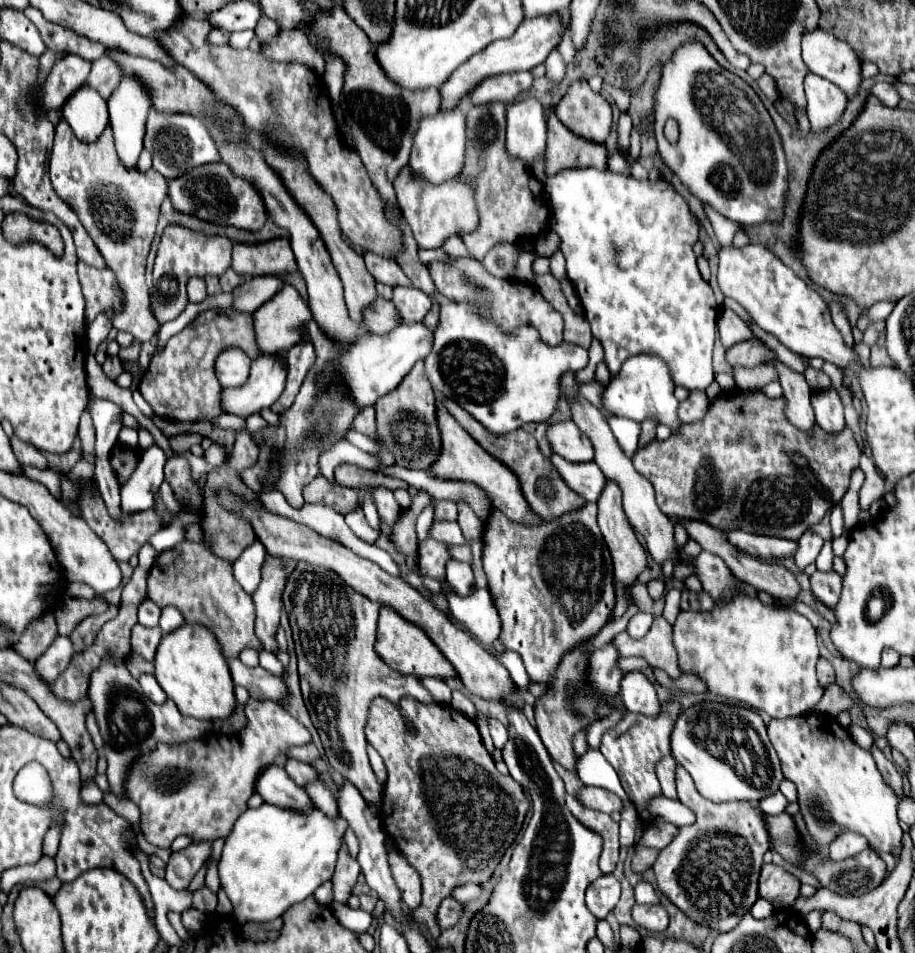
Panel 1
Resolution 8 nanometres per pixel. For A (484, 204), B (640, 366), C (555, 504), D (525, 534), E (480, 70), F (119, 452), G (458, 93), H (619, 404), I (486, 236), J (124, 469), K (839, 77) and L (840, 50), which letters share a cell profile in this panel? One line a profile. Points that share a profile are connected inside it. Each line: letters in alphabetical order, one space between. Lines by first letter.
A I
B H
C
D
E G
F J
K L

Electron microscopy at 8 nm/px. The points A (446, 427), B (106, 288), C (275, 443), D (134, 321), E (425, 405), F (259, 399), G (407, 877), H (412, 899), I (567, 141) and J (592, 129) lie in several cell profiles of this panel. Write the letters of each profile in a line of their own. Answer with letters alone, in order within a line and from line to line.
A
B
C
D
E
F
G H
I
J

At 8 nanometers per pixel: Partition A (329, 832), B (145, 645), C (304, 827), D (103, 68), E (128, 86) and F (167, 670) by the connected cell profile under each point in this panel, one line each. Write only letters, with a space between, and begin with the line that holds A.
A C
B
D
E
F

